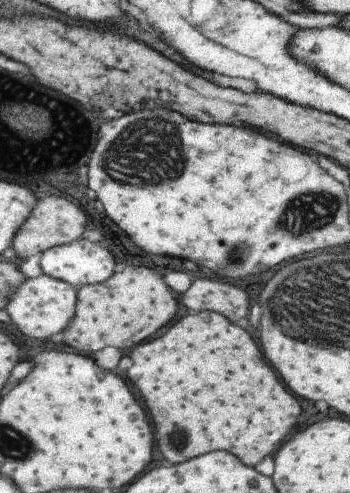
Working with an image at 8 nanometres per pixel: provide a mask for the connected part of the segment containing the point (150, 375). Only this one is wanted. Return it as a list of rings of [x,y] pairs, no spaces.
[[[197,312],[197,314],[189,314],[189,316],[181,318],[181,320],[177,320],[163,336],[157,336],[153,340],[149,340],[149,342],[139,344],[137,348],[133,348],[131,358],[133,358],[133,366],[129,368],[127,376],[133,380],[135,388],[141,392],[141,396],[145,398],[149,410],[153,412],[153,418],[155,418],[153,422],[157,424],[157,446],[159,446],[161,456],[165,460],[173,462],[173,464],[185,462],[185,460],[189,460],[193,456],[199,456],[199,454],[205,454],[205,452],[211,452],[211,450],[227,450],[227,452],[233,452],[235,456],[241,456],[241,460],[245,460],[245,464],[257,466],[267,454],[273,454],[279,448],[279,444],[287,440],[287,436],[291,434],[291,430],[299,422],[301,404],[295,398],[295,394],[291,394],[289,388],[285,388],[285,384],[281,382],[281,378],[277,376],[277,372],[269,366],[269,362],[265,360],[261,348],[251,338],[251,334],[247,330],[235,326],[223,314],[217,314],[217,312]]]

